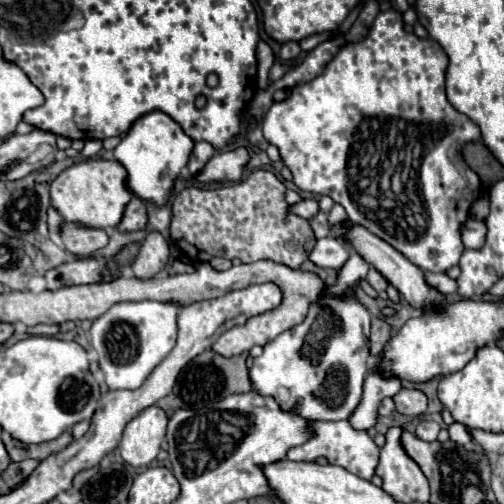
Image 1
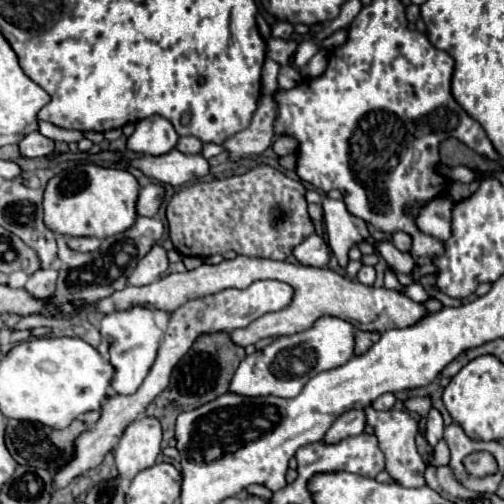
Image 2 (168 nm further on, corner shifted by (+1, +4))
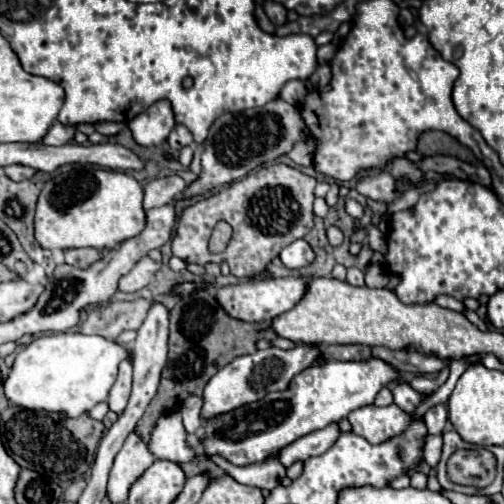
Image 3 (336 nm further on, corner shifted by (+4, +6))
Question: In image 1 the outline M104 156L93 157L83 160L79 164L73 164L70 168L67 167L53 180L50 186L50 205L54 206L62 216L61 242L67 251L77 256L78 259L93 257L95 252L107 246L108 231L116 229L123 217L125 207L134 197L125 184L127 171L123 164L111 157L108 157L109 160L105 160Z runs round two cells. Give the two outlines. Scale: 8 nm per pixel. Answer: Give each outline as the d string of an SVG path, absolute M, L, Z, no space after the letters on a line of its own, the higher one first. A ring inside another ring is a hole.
M104 156L93 157L83 160L79 164L73 164L53 180L50 186L50 205L59 211L62 221L84 224L86 227L106 229L107 231L112 231L119 225L125 207L134 196L125 184L127 171L123 164L111 157L108 157L109 160L105 160Z
M62 221L61 242L78 259L93 257L95 252L107 246L109 232L106 229L86 227L84 224Z

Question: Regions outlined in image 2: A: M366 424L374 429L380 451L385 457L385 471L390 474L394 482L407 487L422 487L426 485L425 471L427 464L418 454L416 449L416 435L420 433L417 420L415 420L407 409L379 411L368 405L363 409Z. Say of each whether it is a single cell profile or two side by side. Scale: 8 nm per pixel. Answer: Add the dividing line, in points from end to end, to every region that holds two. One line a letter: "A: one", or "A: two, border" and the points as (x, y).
A: one

